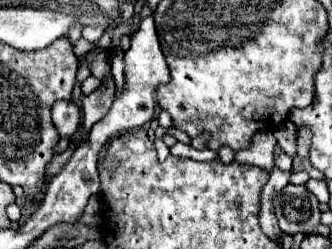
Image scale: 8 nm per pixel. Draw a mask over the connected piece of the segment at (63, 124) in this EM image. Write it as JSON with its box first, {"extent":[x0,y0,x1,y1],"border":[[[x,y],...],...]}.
{"extent":[51,100,81,138],"border":[[[73,100],[55,102],[51,108],[51,114],[53,114],[55,128],[59,130],[59,136],[71,138],[77,132],[79,124],[81,124],[81,110]]]}

